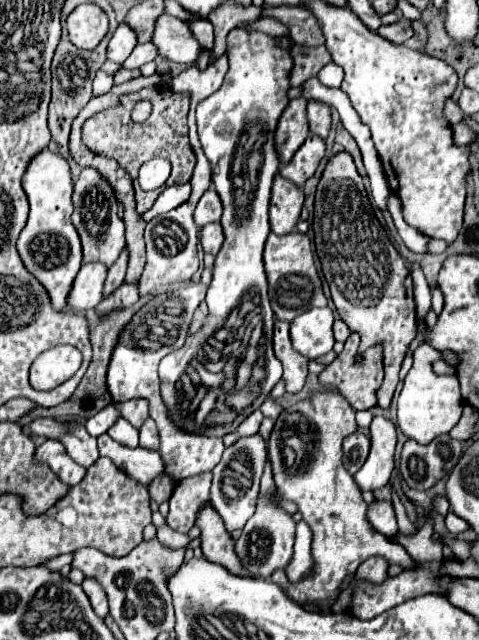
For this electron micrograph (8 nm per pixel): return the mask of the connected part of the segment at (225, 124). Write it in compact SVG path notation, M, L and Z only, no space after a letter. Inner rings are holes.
M235 28L229 32L227 36L227 56L229 56L229 72L223 80L223 86L211 94L207 100L203 100L197 106L197 126L199 126L199 140L203 144L203 150L213 166L213 188L217 190L221 202L223 202L223 216L221 216L221 226L225 232L225 242L223 248L219 250L217 258L215 258L215 268L213 268L213 280L209 284L207 290L207 306L209 306L209 316L203 324L203 328L189 336L185 346L167 354L161 364L159 364L159 378L161 378L161 396L163 402L167 404L171 418L175 420L177 426L181 426L183 430L191 430L197 434L205 434L205 436L225 436L229 432L233 432L241 420L245 416L249 416L253 410L257 410L263 400L269 396L269 392L273 390L273 386L281 380L281 362L275 358L273 354L273 324L275 324L275 314L271 310L269 298L267 298L267 276L263 270L263 246L265 240L269 236L269 198L271 198L271 184L275 174L279 172L279 154L275 152L275 128L279 122L279 116L283 114L283 108L287 108L289 104L289 74L293 68L293 58L289 48L283 48L275 42L275 38L259 32L259 30L247 30L247 28ZM231 314L239 314L239 326L253 330L259 324L259 350L263 356L263 368L265 368L265 378L261 380L261 394L257 400L251 402L251 406L247 406L229 426L203 426L203 424L195 424L195 418L187 418L185 412L179 410L179 386L177 382L181 380L187 364L197 356L197 352L207 344L207 340L221 328L225 328L227 320Z

